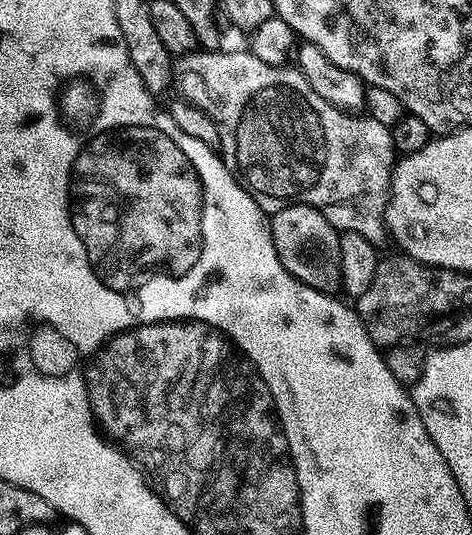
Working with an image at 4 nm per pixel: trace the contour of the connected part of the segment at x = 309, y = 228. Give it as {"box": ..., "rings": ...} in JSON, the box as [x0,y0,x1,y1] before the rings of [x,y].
{"box":[269,204,341,294],"rings":[[[288,204],[272,213],[269,232],[273,235],[273,245],[279,262],[293,277],[320,292],[337,294],[341,286],[341,255],[339,242],[341,233],[318,208],[306,204]]]}

